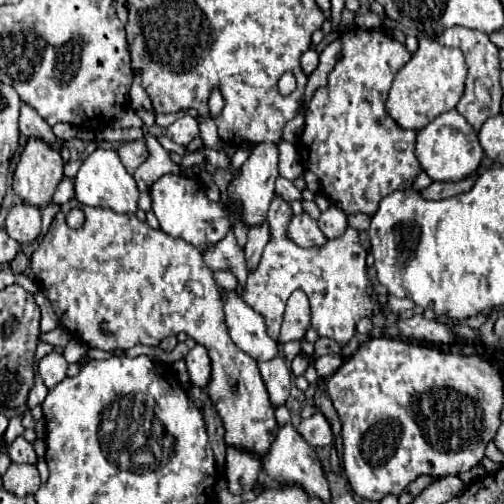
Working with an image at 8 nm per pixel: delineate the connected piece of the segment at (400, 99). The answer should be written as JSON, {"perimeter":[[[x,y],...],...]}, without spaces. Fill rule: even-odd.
{"perimeter":[[[422,37],[418,51],[396,73],[386,101],[386,109],[400,127],[420,131],[438,115],[458,105],[460,97],[464,95],[466,75],[468,75],[468,67],[464,61],[464,53],[460,53],[460,49],[450,49],[440,45],[436,39]]]}

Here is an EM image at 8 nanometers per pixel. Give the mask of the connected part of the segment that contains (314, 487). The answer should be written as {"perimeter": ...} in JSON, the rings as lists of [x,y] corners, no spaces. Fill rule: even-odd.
{"perimeter":[[[286,423],[278,429],[268,453],[262,457],[262,469],[276,481],[288,485],[288,483],[298,483],[302,485],[302,489],[308,495],[318,495],[322,501],[330,499],[330,491],[328,491],[328,483],[324,479],[324,471],[322,465],[316,457],[316,451],[312,445],[308,445],[304,441],[304,437],[300,437],[300,433],[292,427],[292,423]]]}

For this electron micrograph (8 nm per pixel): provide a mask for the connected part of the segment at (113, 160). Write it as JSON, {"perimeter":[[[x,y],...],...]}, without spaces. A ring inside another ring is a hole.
{"perimeter":[[[96,149],[80,165],[74,179],[74,197],[88,207],[108,207],[116,213],[134,213],[138,203],[138,187],[132,175],[124,169],[114,149]]]}

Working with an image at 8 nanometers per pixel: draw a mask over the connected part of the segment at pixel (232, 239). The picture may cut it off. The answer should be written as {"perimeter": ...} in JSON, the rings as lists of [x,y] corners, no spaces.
{"perimeter":[[[232,231],[220,243],[216,243],[210,251],[204,253],[204,261],[212,271],[230,271],[236,275],[242,287],[246,285],[248,267],[246,267],[244,249],[238,245],[236,235]]]}

